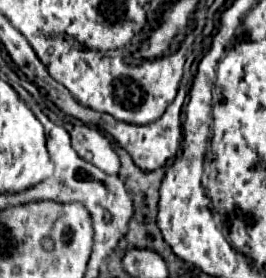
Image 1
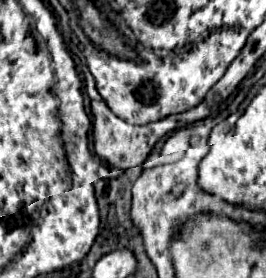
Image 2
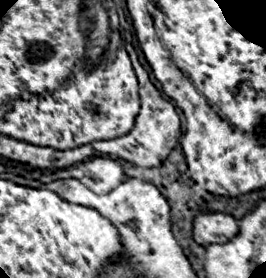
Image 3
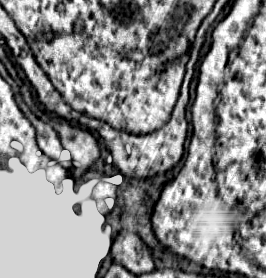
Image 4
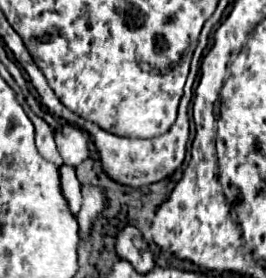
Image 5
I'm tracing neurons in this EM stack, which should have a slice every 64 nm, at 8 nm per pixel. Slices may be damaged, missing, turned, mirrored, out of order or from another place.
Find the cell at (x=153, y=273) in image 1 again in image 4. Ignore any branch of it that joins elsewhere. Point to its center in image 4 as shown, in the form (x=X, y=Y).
(x=128, y=249)

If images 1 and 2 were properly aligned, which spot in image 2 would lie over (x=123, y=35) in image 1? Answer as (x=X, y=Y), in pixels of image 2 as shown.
(x=152, y=36)

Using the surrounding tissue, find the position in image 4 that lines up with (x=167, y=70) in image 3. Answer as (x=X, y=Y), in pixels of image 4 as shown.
(x=204, y=110)

